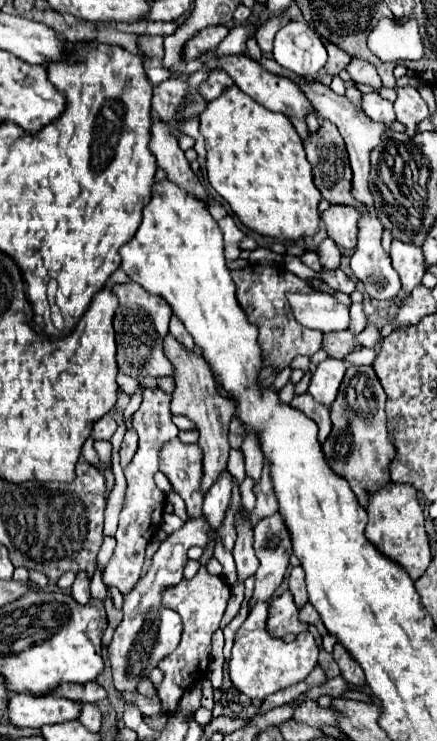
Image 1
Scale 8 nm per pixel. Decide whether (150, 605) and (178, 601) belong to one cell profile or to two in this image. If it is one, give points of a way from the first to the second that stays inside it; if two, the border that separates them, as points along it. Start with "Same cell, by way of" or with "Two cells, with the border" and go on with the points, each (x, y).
Two cells, with the border (181, 641), (182, 619), (177, 612), (174, 612), (171, 608), (166, 608), (162, 604), (161, 591), (168, 586), (178, 585), (178, 582), (184, 579)

